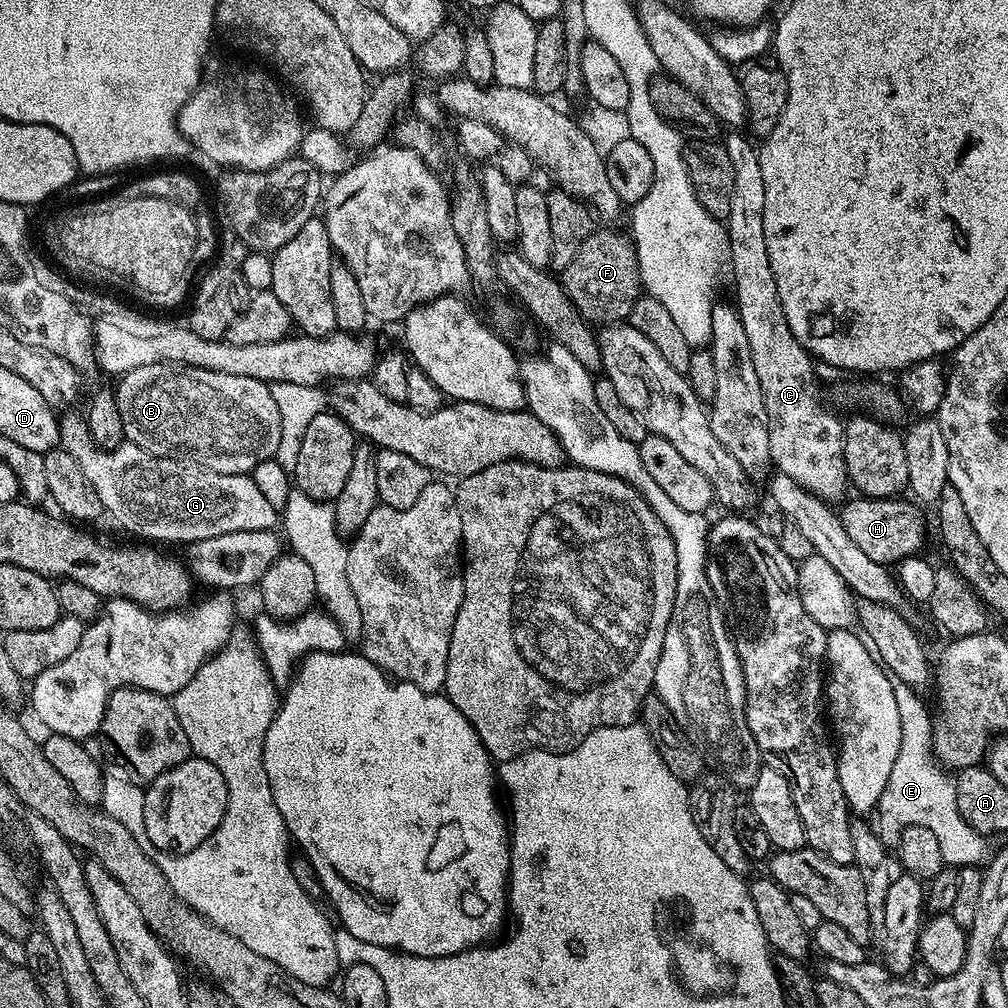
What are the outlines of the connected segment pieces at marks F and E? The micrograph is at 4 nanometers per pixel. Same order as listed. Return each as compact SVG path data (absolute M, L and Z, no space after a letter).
M611 227L593 230L580 244L570 266L562 269L562 283L576 309L596 326L627 321L634 302L642 295L636 246L627 235L611 232Z
M902 719L902 746L882 798L875 809L874 827L885 848L895 849L898 838L906 826L926 826L938 838L945 865L957 869L980 866L989 859L989 837L974 830L958 810L958 794L953 773L936 759L932 751L932 720Z

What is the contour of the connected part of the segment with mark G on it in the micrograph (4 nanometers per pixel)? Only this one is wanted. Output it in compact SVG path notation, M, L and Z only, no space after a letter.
M83 415L80 416L64 416L59 417L60 421L60 442L59 447L65 448L66 451L74 458L74 462L78 462L78 466L82 470L82 474L86 474L86 478L90 482L90 486L94 486L94 494L98 494L100 499L101 509L105 513L109 512L122 527L128 532L133 532L136 536L141 536L141 541L156 542L152 540L165 540L168 544L180 544L179 546L187 546L193 544L195 540L202 538L214 538L218 534L234 534L234 530L272 530L278 524L278 509L274 507L272 502L258 491L255 479L251 475L245 474L239 476L238 474L218 474L214 470L206 470L200 468L196 464L190 464L187 460L177 460L170 456L155 456L146 450L142 450L136 444L123 443L119 444L114 449L100 448L90 438L90 430L88 429L88 421Z

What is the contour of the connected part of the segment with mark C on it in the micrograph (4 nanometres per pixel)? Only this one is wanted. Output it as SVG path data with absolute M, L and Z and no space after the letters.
M736 130L727 134L729 136L723 137L722 143L726 154L730 154L730 166L734 166L734 191L730 193L730 214L726 218L728 256L730 268L732 264L732 276L736 279L734 307L740 313L742 327L746 330L747 341L750 342L750 355L761 383L766 414L769 415L769 458L776 472L794 478L800 486L810 490L818 499L829 502L837 502L836 500L840 499L843 501L849 495L847 492L850 492L848 471L844 465L844 425L841 417L836 417L820 401L820 392L816 389L816 372L812 369L813 357L800 345L798 338L790 334L786 314L782 314L782 302L778 302L778 286L774 286L774 270L770 270L770 258L766 254L766 232L762 230L762 210L766 204L766 196L762 186L760 153L757 145L752 145L753 141L747 135Z

